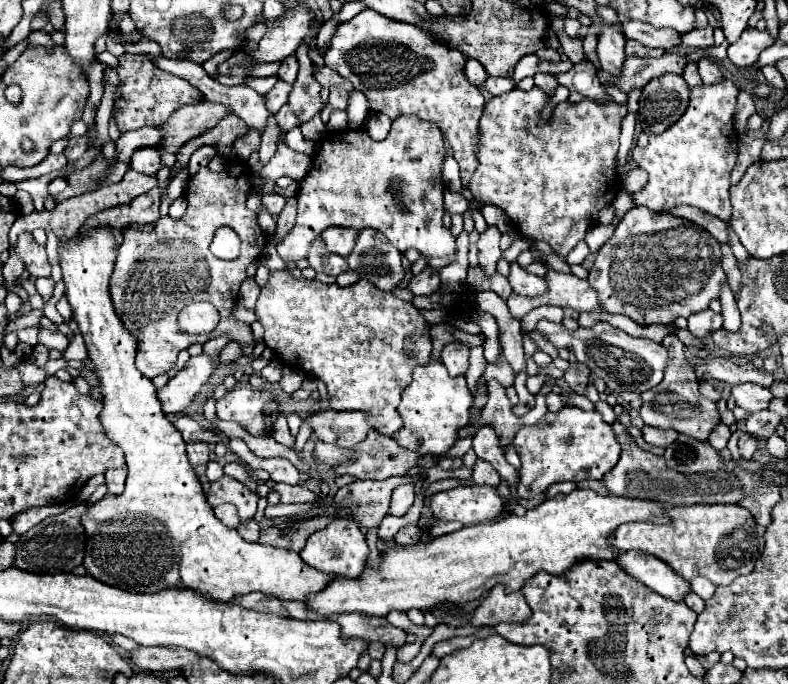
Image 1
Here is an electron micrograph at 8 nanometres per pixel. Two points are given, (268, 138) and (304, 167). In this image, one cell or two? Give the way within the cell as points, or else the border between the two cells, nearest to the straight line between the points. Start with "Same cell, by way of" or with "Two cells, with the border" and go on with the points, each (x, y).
Two cells, with the border (263, 165), (266, 165), (272, 159), (272, 156), (274, 156), (274, 154), (276, 153), (277, 137), (281, 130)

